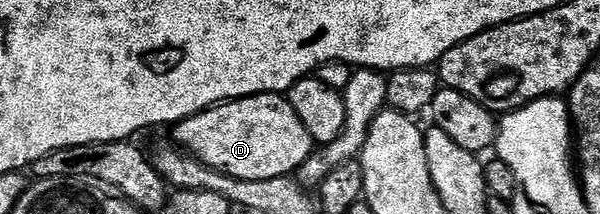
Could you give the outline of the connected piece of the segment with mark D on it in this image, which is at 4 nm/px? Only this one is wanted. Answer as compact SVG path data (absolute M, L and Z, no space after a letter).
M261 92L258 96L246 96L242 100L227 100L215 104L213 108L206 108L173 125L172 132L173 143L183 152L190 153L202 164L237 180L271 180L290 176L297 173L302 163L316 152L312 134L308 134L308 126L300 122L296 110L292 110L289 99L277 92Z

